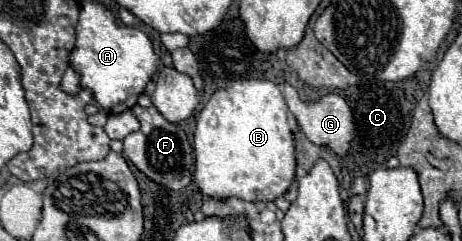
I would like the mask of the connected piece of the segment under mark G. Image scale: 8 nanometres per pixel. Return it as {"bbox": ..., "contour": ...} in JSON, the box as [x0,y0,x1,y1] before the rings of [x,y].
{"bbox":[284,84,356,156],"contour":[[[284,84],[284,96],[286,96],[286,104],[290,108],[290,112],[294,114],[294,118],[298,120],[300,130],[306,134],[306,138],[316,144],[316,146],[324,146],[330,152],[334,152],[336,156],[346,156],[350,150],[350,140],[354,140],[356,136],[356,126],[354,126],[354,116],[352,110],[348,106],[348,102],[338,96],[338,94],[326,94],[316,102],[304,102],[300,100],[298,92]]]}

